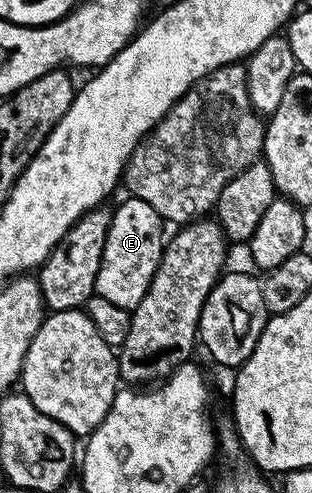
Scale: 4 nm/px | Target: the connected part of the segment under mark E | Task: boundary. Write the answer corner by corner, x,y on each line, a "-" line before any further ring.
128,195
119,205
114,205
109,234
105,238
105,250
101,254
101,270
97,270
95,295
114,302
128,310
133,310
145,298
145,290
149,290
149,282
153,282
153,274
157,274
157,266
163,257
165,235
163,217
149,206
149,202
141,202
141,198

